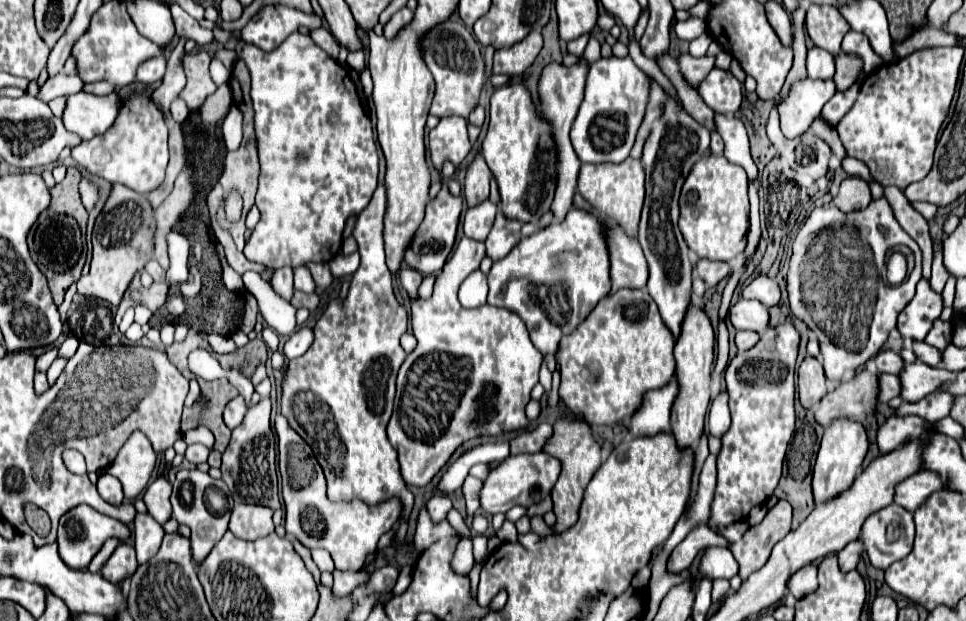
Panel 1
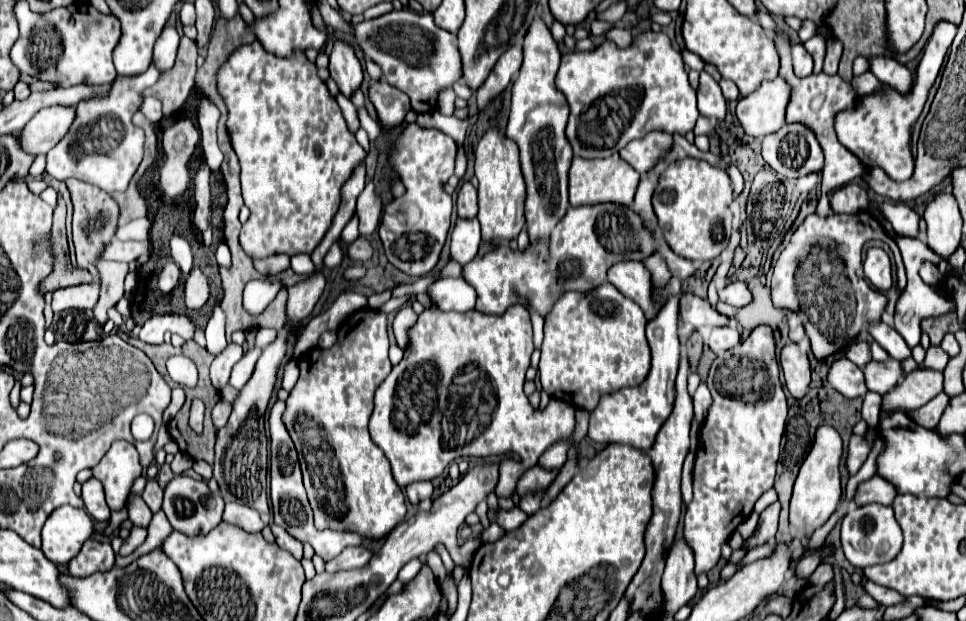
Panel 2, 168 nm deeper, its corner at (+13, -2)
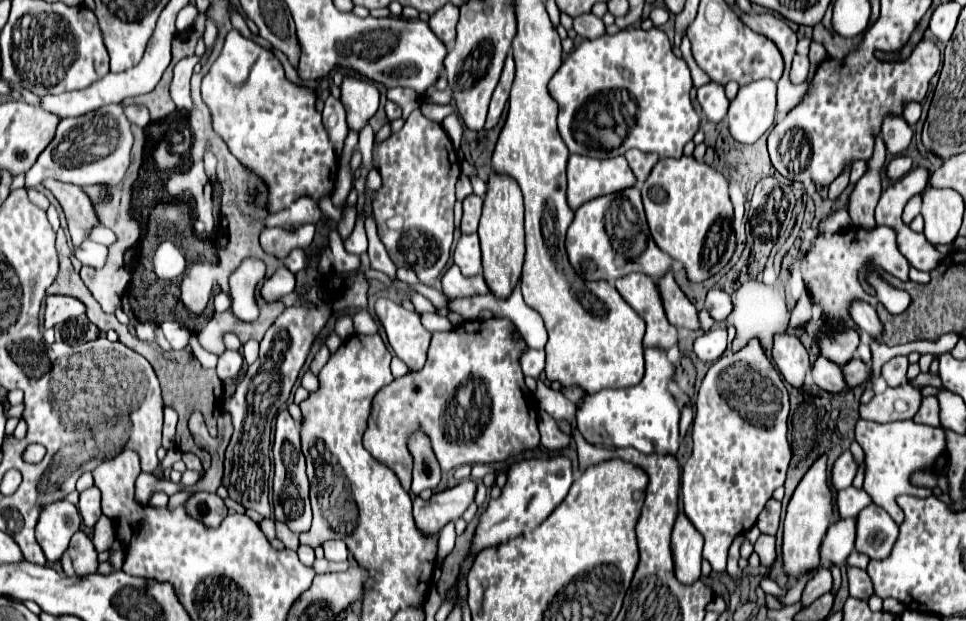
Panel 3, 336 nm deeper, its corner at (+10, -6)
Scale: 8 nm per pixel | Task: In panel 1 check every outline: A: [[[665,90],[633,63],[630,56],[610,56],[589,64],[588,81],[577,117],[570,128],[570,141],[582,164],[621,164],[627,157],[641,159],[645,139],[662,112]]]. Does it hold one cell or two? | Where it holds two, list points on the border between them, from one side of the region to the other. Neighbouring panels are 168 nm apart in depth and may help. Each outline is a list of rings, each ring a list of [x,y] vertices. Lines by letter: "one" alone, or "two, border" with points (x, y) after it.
A: two, border (650, 79), (644, 114), (635, 134), (629, 153), (630, 156)

